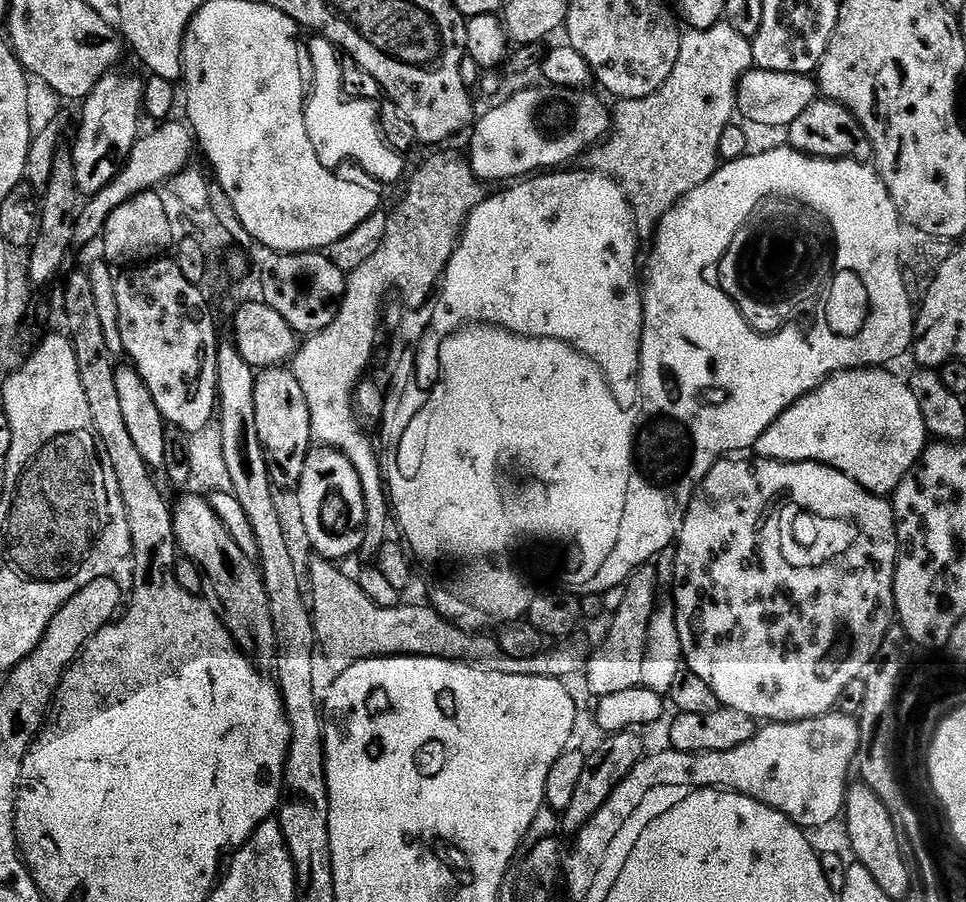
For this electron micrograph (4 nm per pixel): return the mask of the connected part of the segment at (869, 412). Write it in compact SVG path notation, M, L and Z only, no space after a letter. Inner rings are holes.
M879 367L874 368L853 368L851 372L838 372L835 375L828 377L824 383L818 385L810 393L790 405L782 415L779 416L773 424L765 430L764 433L758 438L756 444L760 452L768 452L768 456L789 456L791 460L795 456L812 456L815 460L830 462L842 474L846 474L851 478L855 484L865 488L866 491L877 495L884 492L884 488L892 488L892 484L896 484L896 480L900 480L900 476L904 473L904 468L908 468L908 464L912 464L912 460L916 458L916 452L920 452L920 444L924 443L924 439L928 437L926 422L923 421L922 411L919 410L918 399L915 398L911 392L909 385L899 380L896 376L891 376L890 373L884 372L888 370L881 370Z

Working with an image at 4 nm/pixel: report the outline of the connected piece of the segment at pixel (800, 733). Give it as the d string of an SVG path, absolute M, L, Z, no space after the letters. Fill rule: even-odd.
M829 714L807 720L796 728L771 728L764 736L750 737L744 744L725 752L704 752L704 760L700 760L700 752L677 752L675 750L660 750L660 760L644 758L636 765L636 780L632 784L620 784L620 796L628 792L628 788L640 788L640 780L660 780L665 784L681 786L721 788L728 786L730 792L738 792L757 800L760 804L780 810L784 815L790 815L798 826L822 826L833 823L841 815L844 807L846 781L844 775L853 767L856 758L856 748L860 742L859 723L848 716Z

